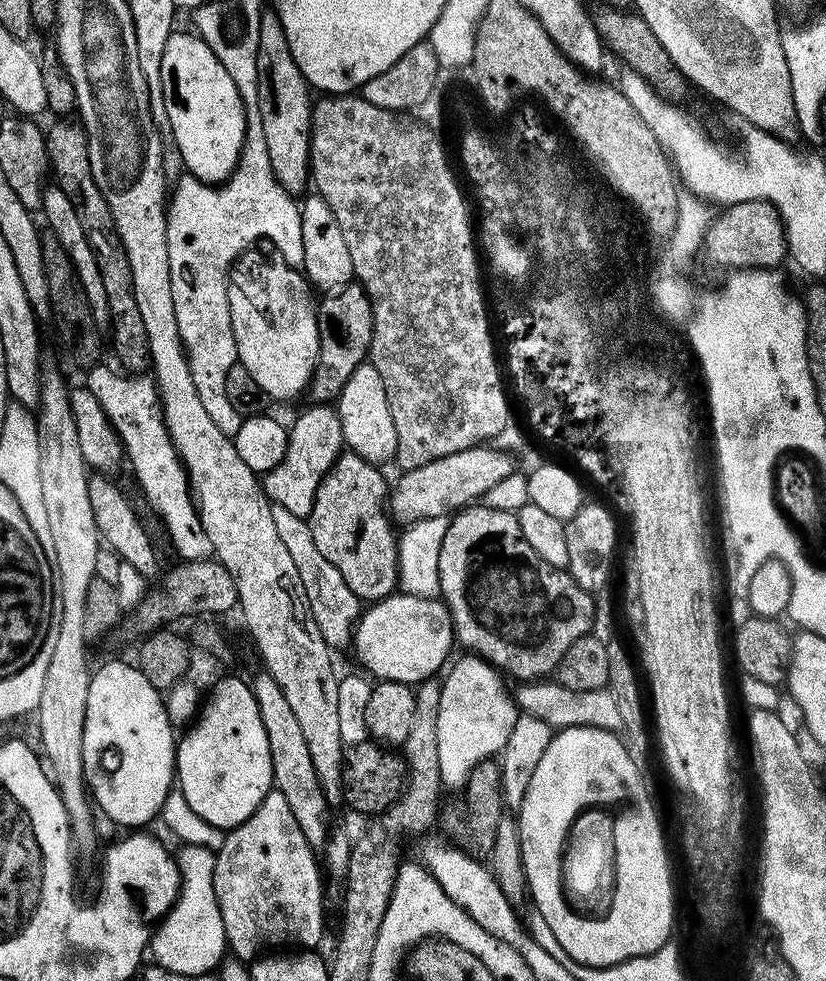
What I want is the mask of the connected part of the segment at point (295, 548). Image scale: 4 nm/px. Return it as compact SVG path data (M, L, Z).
M273 504L271 508L274 526L277 527L278 538L285 543L294 566L298 569L298 576L302 581L302 588L306 591L307 605L310 606L311 617L318 625L322 638L334 650L347 647L351 643L356 620L362 611L362 602L352 590L346 586L342 574L327 562L318 551L314 543L313 532L309 528L307 519L292 514L290 510Z

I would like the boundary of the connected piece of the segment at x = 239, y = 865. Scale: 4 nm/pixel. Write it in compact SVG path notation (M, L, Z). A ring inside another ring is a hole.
M275 790L262 798L246 822L223 837L215 853L214 894L226 930L227 951L235 959L252 962L265 950L283 949L283 944L316 950L325 939L322 868L317 853L312 852L314 846L302 834L286 797Z

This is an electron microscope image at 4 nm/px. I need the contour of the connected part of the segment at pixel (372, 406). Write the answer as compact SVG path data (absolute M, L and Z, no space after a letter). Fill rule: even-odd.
M363 362L356 367L346 386L342 386L334 407L340 416L347 451L377 466L384 466L395 457L398 434L394 430L394 418L390 418L390 402L386 402L382 374L378 374L372 363Z

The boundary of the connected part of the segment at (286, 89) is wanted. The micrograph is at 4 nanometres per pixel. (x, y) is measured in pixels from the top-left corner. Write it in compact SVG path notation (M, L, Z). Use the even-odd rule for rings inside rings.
M270 6L265 7L258 22L258 110L262 114L262 130L266 137L266 146L270 150L270 166L274 170L276 180L288 193L303 193L304 187L310 184L310 146L312 141L312 107L314 105L313 89L308 79L298 70L298 62L294 62L294 54L290 54L290 42L286 42L286 30L282 30L282 22L278 14Z

